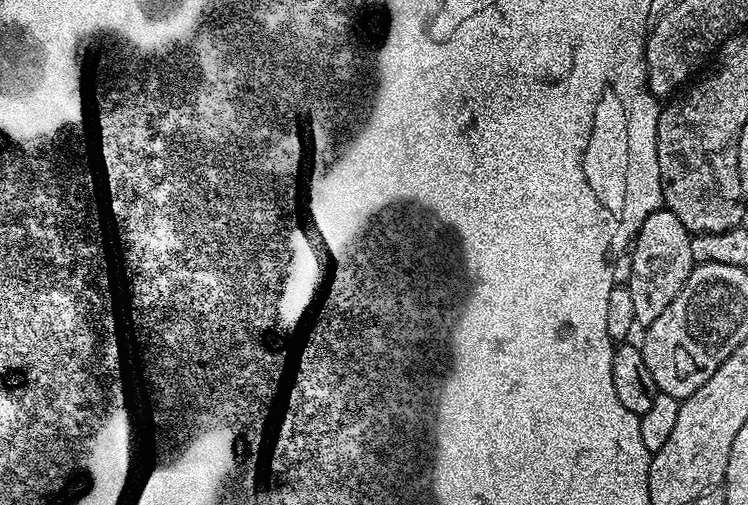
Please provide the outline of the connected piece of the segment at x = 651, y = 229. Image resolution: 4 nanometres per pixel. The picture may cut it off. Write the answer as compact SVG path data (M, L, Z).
M661 206L636 232L636 238L631 245L630 251L633 256L631 267L631 277L627 288L634 302L634 318L636 324L646 326L654 322L654 318L659 318L678 298L682 286L686 286L686 278L690 278L694 267L694 261L690 254L690 242L693 233L678 222L678 214L674 214L670 209Z

